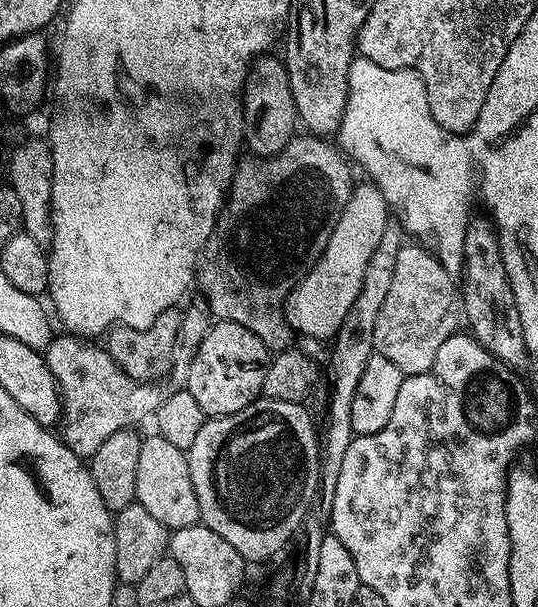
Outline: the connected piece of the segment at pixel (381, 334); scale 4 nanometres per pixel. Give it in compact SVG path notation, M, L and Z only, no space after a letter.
M402 245L395 257L395 278L391 281L391 290L387 293L387 301L383 301L383 309L379 309L379 321L375 321L376 354L387 357L387 361L395 361L401 374L418 375L427 373L435 365L435 353L439 353L439 345L447 341L447 337L458 334L463 323L463 304L458 280L453 280L454 272L444 267L436 255L424 245Z

